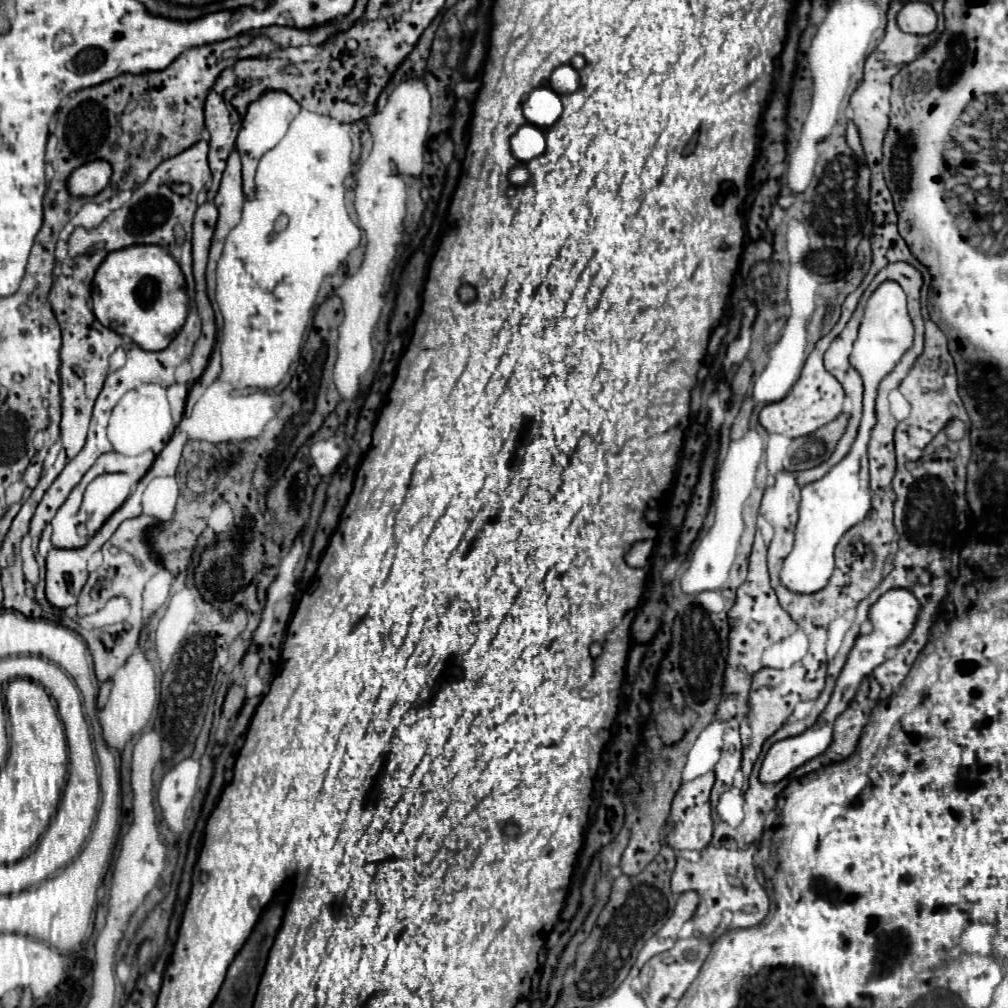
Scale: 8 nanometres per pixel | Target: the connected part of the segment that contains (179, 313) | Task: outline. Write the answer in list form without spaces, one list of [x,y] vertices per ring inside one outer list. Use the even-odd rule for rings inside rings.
[[[135,244],[109,252],[93,280],[93,312],[103,326],[129,336],[145,350],[167,348],[187,318],[183,272],[175,258],[155,244]]]

